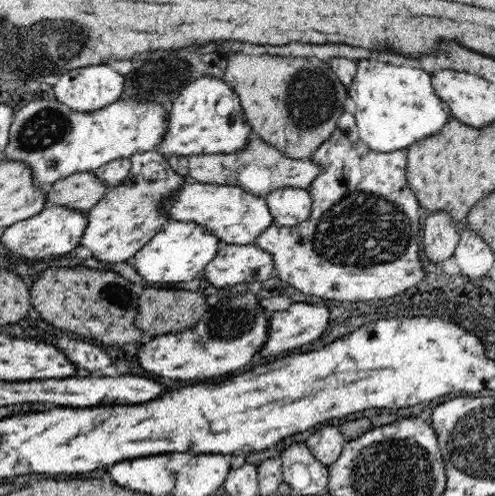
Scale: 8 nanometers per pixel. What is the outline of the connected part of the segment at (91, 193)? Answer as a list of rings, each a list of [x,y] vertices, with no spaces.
[[[94,172],[67,177],[46,189],[47,206],[64,206],[86,213],[109,192],[109,188],[96,179]]]

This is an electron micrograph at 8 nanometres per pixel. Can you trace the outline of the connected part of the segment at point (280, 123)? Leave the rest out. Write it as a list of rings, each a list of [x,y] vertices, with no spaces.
[[[270,54],[228,58],[224,80],[238,95],[247,124],[254,135],[293,160],[307,159],[328,138],[344,111],[346,87],[326,62],[316,58],[276,58]]]

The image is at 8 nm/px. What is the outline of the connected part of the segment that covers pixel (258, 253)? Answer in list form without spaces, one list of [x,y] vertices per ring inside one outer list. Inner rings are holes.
[[[250,243],[220,246],[216,256],[204,268],[204,278],[214,290],[236,284],[264,282],[274,277],[272,255]]]

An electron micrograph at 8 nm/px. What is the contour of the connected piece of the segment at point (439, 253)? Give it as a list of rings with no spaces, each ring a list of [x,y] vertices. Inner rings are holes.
[[[444,212],[430,214],[424,221],[424,254],[433,264],[441,264],[453,256],[460,242],[459,232],[454,229],[452,219]]]

